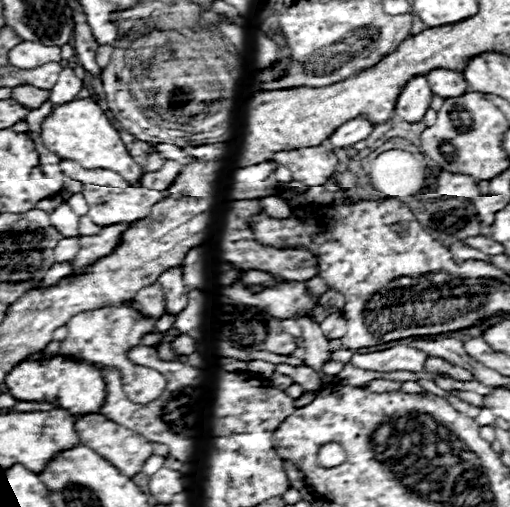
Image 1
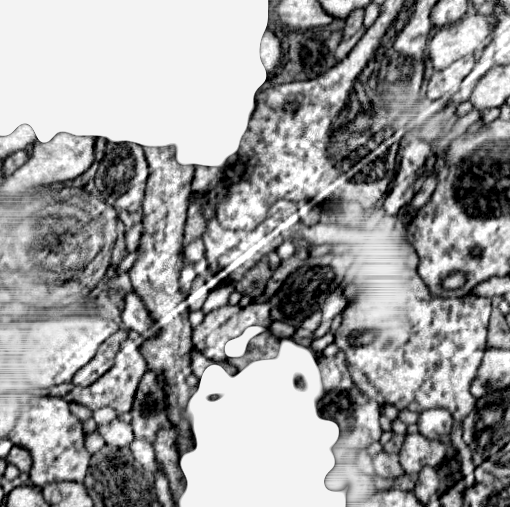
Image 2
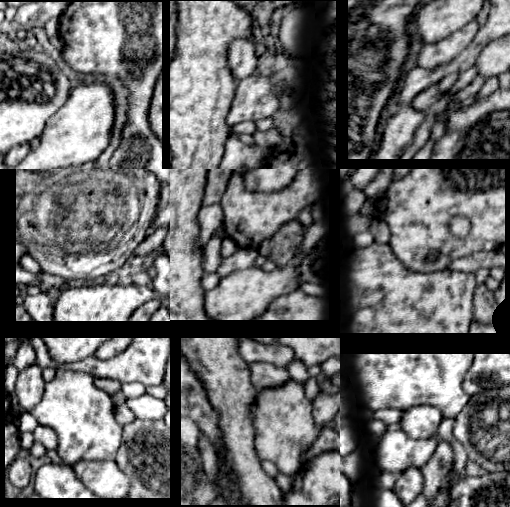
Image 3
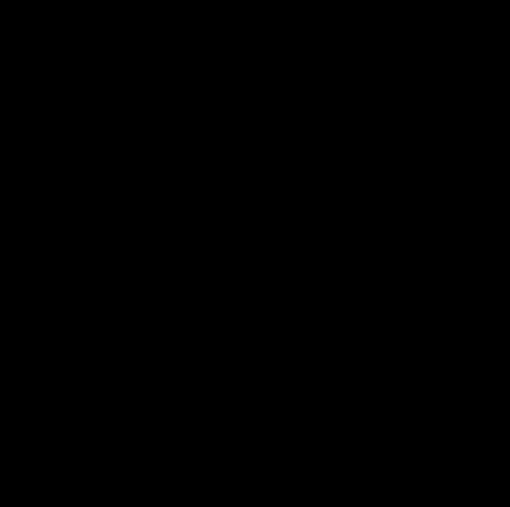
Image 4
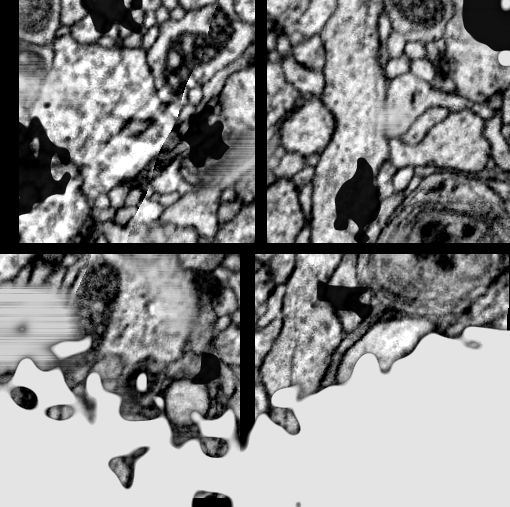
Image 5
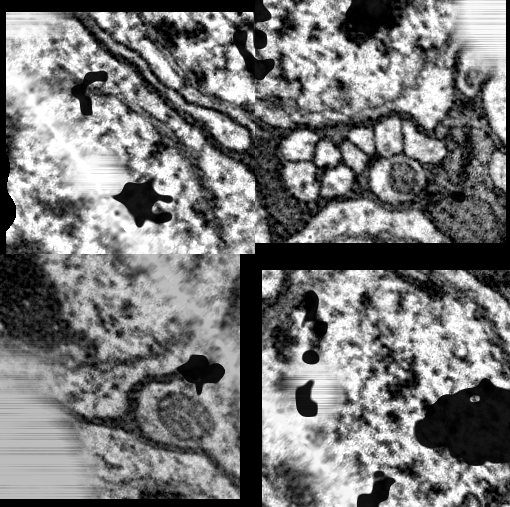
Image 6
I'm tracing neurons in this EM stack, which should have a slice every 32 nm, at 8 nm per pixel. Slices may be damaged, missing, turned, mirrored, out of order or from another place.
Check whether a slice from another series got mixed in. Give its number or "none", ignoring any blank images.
6

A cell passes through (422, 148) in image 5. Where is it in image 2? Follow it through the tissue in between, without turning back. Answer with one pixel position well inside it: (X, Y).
(55, 352)

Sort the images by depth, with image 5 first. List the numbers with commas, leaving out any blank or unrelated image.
5, 1, 3, 2

